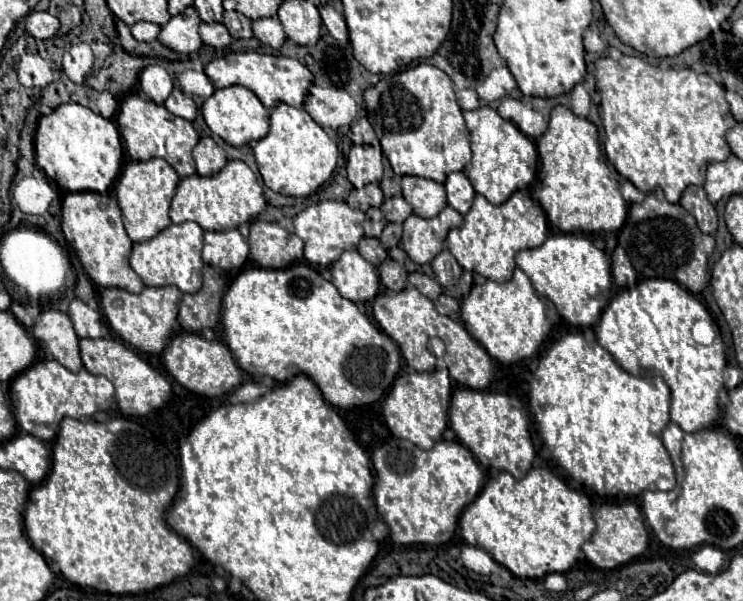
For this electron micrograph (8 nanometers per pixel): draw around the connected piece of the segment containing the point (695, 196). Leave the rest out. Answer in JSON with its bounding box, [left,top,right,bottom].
[680,185,718,235]

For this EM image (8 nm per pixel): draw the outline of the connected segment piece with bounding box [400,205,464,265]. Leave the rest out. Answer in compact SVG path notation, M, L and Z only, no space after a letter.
M450 205L444 207L432 219L410 215L404 221L404 235L400 247L408 253L408 257L414 263L418 265L430 263L444 249L448 231L462 225L464 225L464 217L458 211L454 211Z

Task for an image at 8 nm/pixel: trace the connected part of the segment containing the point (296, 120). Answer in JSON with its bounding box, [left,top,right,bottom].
[254,103,338,197]

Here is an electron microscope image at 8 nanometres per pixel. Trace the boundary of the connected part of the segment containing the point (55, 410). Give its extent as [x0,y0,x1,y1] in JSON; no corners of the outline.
[10,361,114,443]

